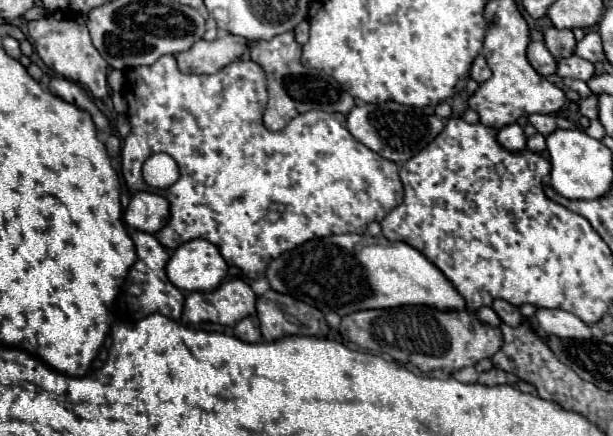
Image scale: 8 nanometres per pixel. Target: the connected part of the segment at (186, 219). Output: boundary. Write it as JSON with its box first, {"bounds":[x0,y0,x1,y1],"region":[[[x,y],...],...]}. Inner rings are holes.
{"bounds":[121,54,403,278],"region":[[[167,54],[163,58],[159,58],[153,66],[137,66],[131,68],[125,74],[125,84],[123,84],[123,96],[129,104],[129,124],[131,124],[131,132],[123,142],[123,152],[121,152],[121,162],[123,162],[123,178],[127,182],[127,186],[135,192],[135,190],[151,190],[151,186],[143,180],[141,168],[143,162],[157,152],[167,152],[179,166],[179,180],[161,190],[159,194],[165,196],[171,204],[171,220],[167,222],[167,226],[163,230],[159,230],[155,234],[155,238],[159,238],[159,242],[163,246],[167,246],[169,250],[175,250],[177,246],[181,246],[183,242],[191,240],[191,238],[207,238],[209,242],[213,242],[221,256],[225,258],[225,262],[229,266],[237,266],[247,278],[263,278],[265,276],[265,266],[269,262],[269,258],[277,258],[279,254],[293,250],[295,246],[313,240],[313,238],[323,238],[323,236],[331,236],[331,234],[347,234],[347,232],[355,232],[355,234],[365,234],[367,226],[371,222],[381,222],[395,206],[399,206],[399,202],[403,202],[403,186],[399,180],[399,172],[397,172],[397,164],[391,160],[385,160],[383,156],[379,156],[377,152],[369,150],[367,146],[363,146],[359,140],[355,140],[351,136],[351,132],[347,130],[345,122],[347,118],[343,114],[329,114],[329,112],[321,112],[321,110],[309,110],[305,114],[299,114],[293,122],[289,122],[285,126],[285,130],[279,132],[269,132],[263,122],[263,110],[267,106],[267,78],[265,72],[261,70],[259,64],[255,64],[253,60],[237,60],[231,66],[219,70],[217,74],[209,74],[209,76],[197,76],[197,74],[183,74],[177,66],[177,60],[173,54]],[[271,208],[279,208],[279,218],[271,218]]]}

